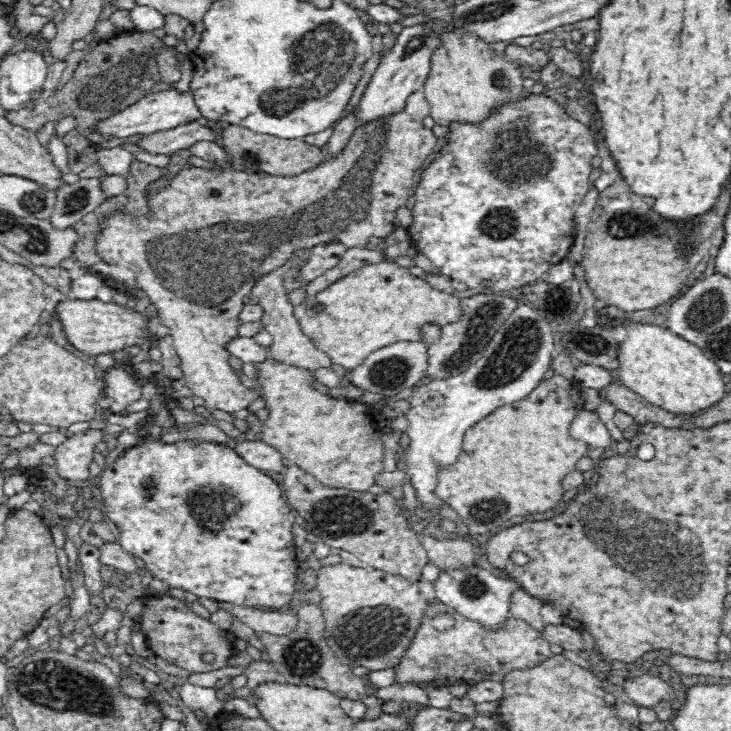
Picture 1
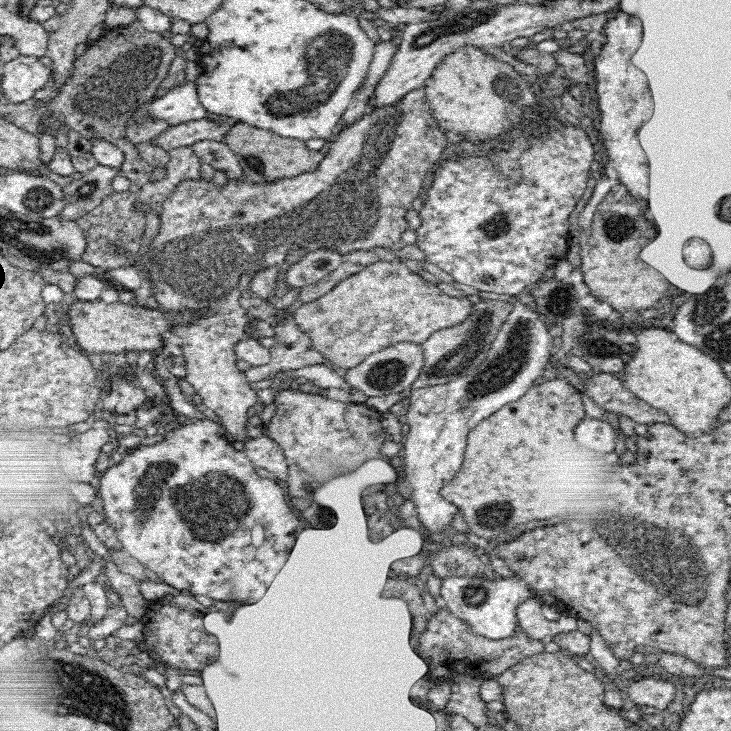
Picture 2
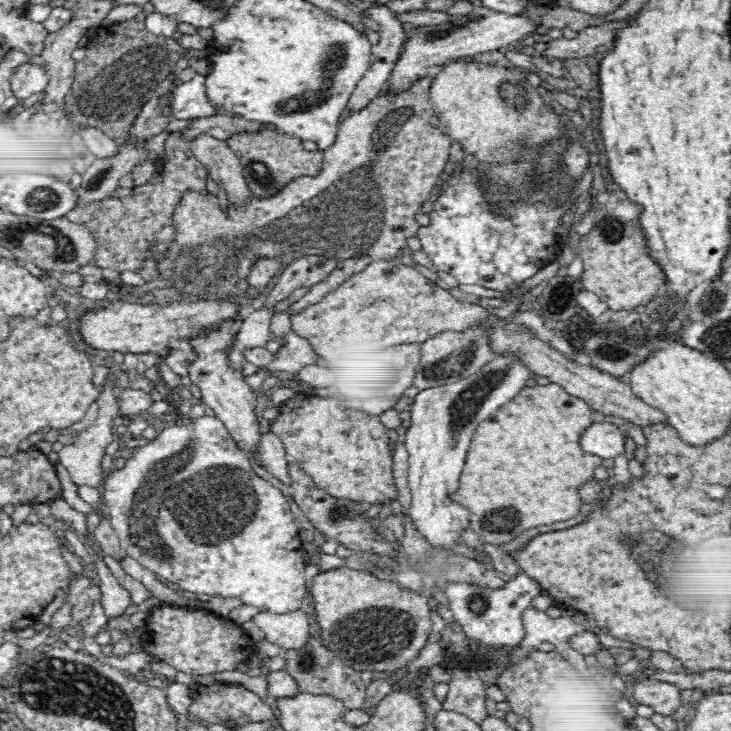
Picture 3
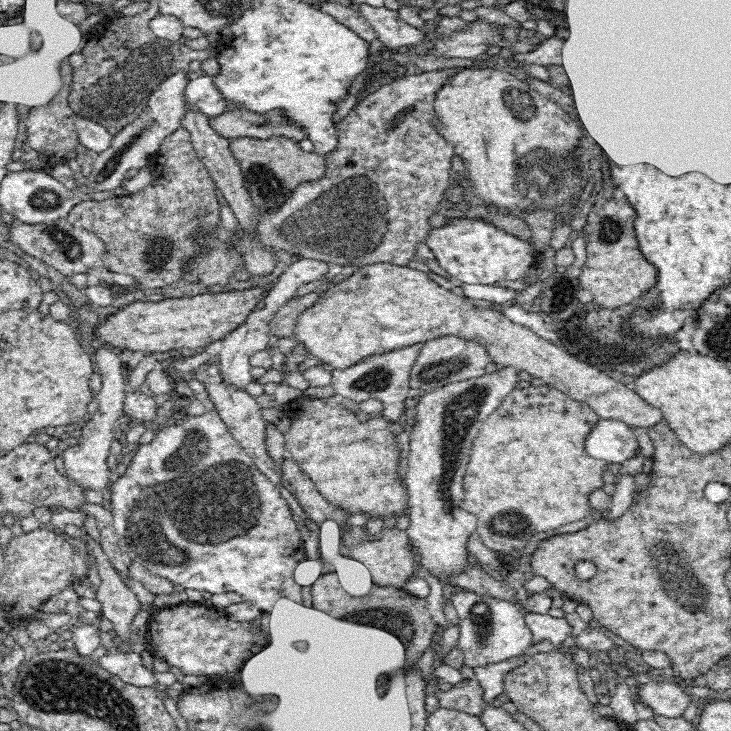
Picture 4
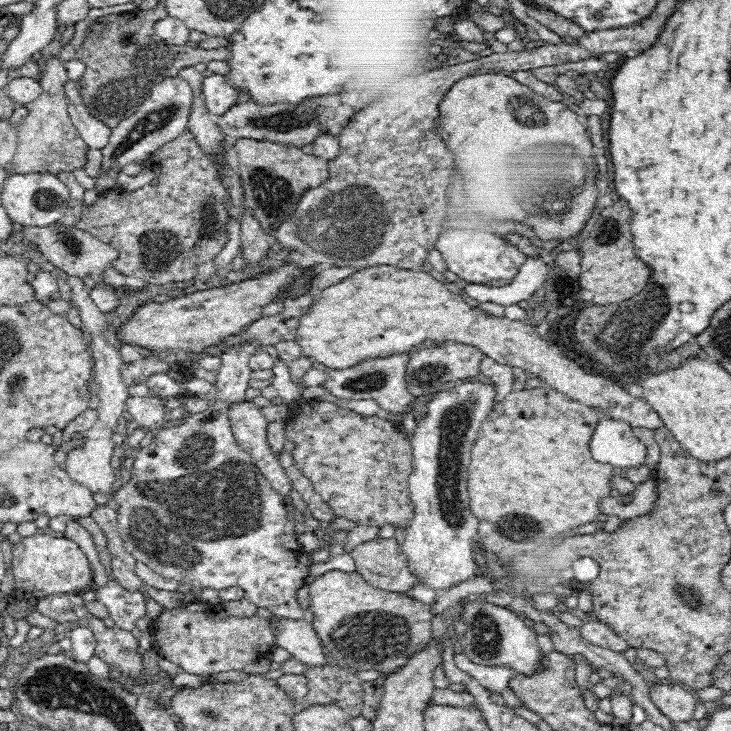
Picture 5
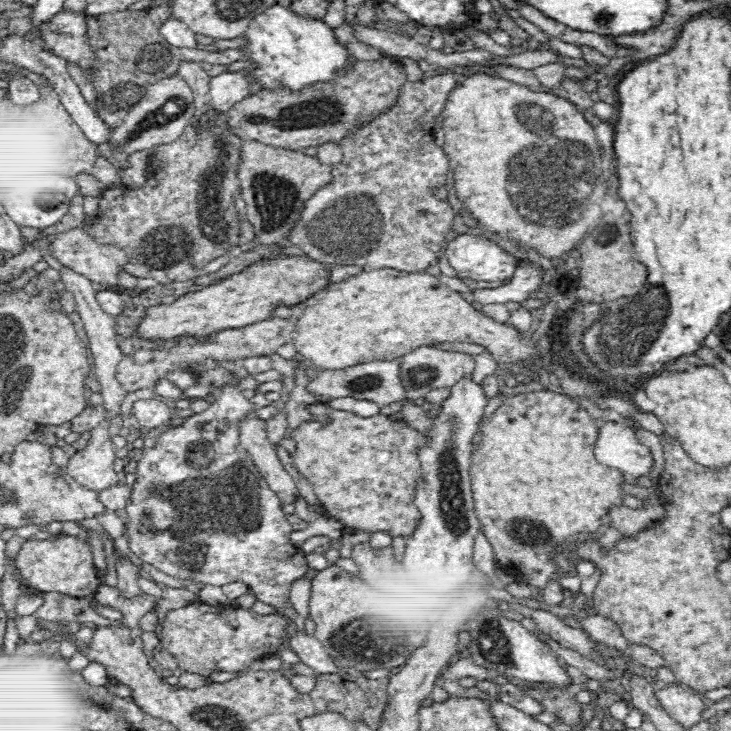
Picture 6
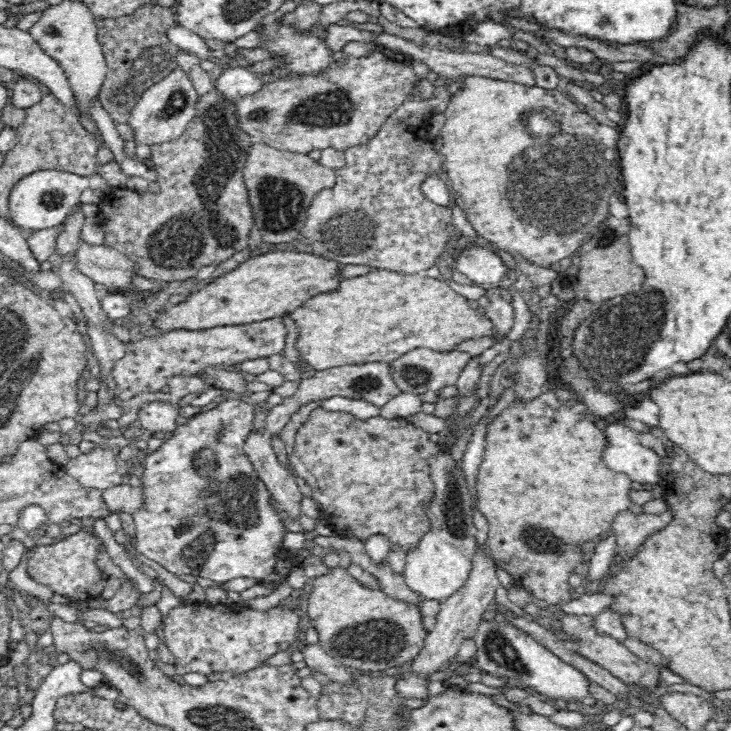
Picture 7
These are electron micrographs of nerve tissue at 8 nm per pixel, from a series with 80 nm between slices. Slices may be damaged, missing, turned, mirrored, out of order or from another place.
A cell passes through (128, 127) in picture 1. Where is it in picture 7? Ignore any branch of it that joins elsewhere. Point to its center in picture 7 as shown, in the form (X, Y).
(233, 84)

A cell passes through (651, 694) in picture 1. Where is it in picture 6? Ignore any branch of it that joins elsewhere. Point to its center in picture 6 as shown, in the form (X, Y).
(686, 709)

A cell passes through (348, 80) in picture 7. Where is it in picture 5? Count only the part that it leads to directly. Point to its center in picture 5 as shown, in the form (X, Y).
(291, 125)

